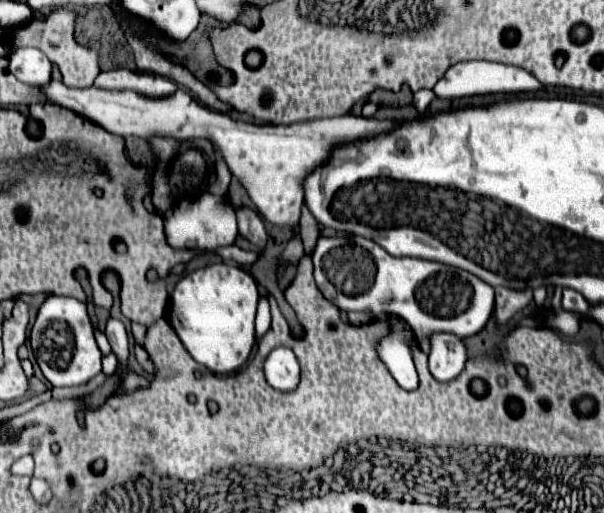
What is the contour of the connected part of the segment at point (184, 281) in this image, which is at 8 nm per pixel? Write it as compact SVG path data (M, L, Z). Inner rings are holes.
M216 263L188 273L178 281L166 319L198 363L218 375L232 373L244 365L252 353L258 297L258 287L246 271L236 265Z

